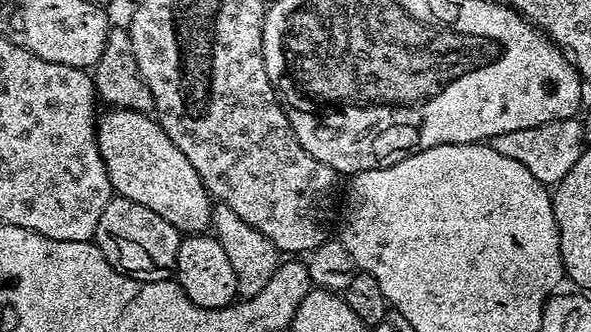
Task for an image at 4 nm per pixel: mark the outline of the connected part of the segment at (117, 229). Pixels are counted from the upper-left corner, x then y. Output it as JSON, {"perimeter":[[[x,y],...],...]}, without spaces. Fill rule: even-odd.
{"perimeter":[[[111,197],[96,221],[96,233],[92,242],[104,253],[113,267],[136,279],[150,283],[153,279],[165,279],[178,266],[178,250],[183,236],[160,213],[152,213],[144,205],[131,199]]]}

